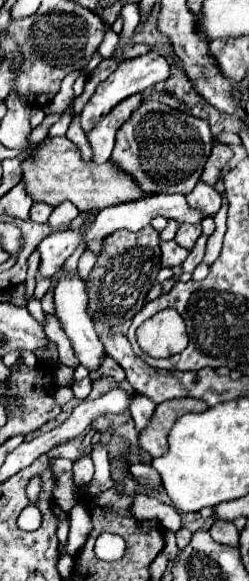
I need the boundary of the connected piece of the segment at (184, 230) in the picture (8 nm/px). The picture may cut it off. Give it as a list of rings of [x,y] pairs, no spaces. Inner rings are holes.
[[[181,224],[177,230],[177,236],[175,236],[175,242],[179,242],[183,248],[191,250],[199,236],[201,236],[201,228],[193,228],[191,224]]]

